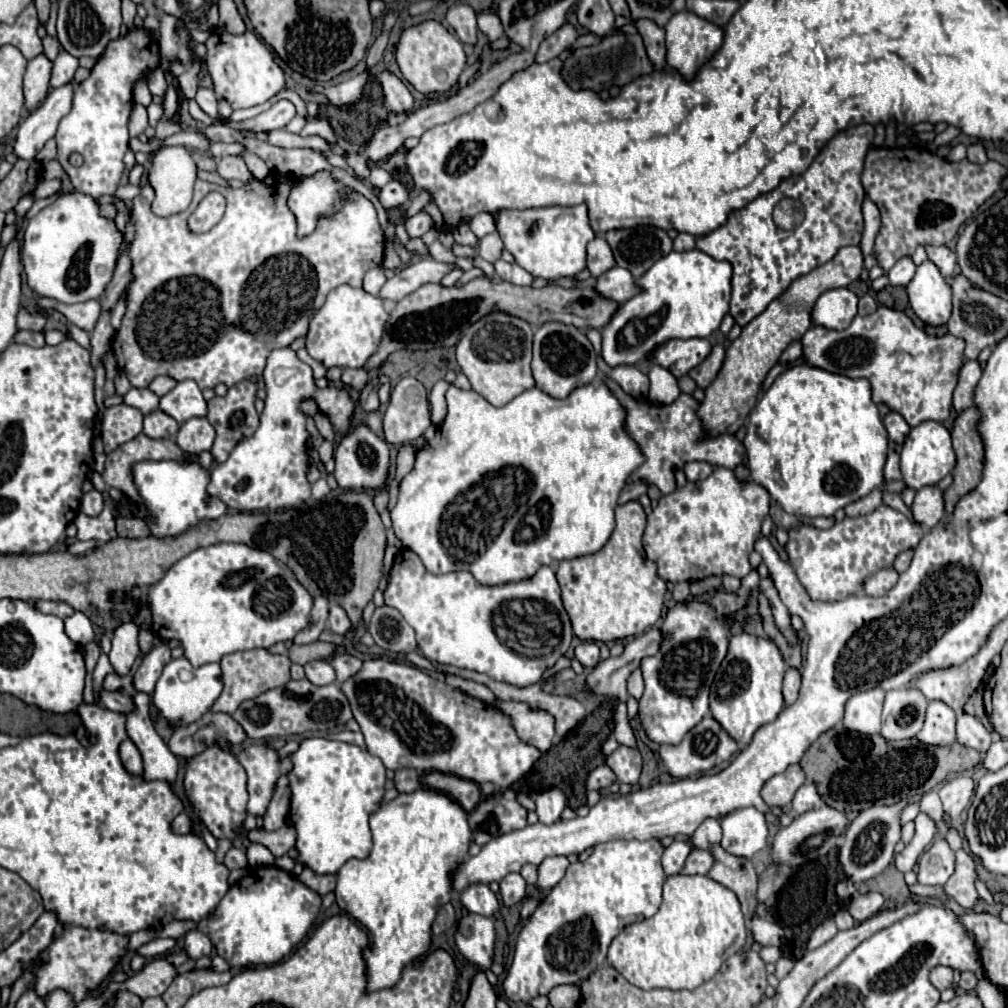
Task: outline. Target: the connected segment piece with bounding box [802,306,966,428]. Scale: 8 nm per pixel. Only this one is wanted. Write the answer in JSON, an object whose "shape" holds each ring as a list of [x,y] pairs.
{"shape":[[[878,306],[878,310],[870,316],[856,316],[852,324],[842,332],[832,332],[820,326],[812,326],[804,336],[804,356],[810,366],[824,368],[834,374],[842,374],[848,378],[866,378],[872,386],[874,404],[886,404],[892,412],[898,412],[908,426],[918,426],[924,420],[944,422],[952,410],[952,394],[958,384],[960,368],[964,366],[964,346],[966,342],[954,334],[930,336],[922,328],[918,328],[904,312]]]}

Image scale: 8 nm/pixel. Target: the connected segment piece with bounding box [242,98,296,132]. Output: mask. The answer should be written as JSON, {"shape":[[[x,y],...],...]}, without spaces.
{"shape":[[[284,98],[284,100],[278,100],[270,110],[262,112],[260,116],[256,116],[252,120],[244,120],[242,122],[242,130],[260,132],[284,128],[294,116],[296,116],[294,104]]]}

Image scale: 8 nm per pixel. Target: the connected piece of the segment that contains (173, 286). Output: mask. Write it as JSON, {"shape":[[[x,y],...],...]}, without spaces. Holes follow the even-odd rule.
{"shape":[[[272,174],[262,182],[254,180],[240,190],[196,180],[196,192],[188,210],[168,218],[152,214],[150,204],[154,192],[148,186],[142,190],[140,196],[132,200],[132,206],[124,208],[134,224],[134,240],[128,248],[132,274],[126,290],[122,292],[122,300],[126,300],[126,314],[122,318],[118,336],[114,338],[112,350],[120,370],[128,376],[134,388],[146,388],[152,382],[152,378],[156,378],[162,372],[176,380],[194,380],[202,390],[214,388],[218,382],[234,386],[242,380],[258,378],[266,366],[266,358],[272,348],[286,348],[296,338],[308,332],[310,316],[318,310],[318,306],[324,304],[330,290],[334,290],[340,284],[362,288],[364,274],[370,268],[382,264],[382,228],[378,222],[376,208],[368,198],[352,194],[350,200],[344,202],[342,212],[338,212],[332,220],[320,220],[316,232],[300,240],[296,238],[296,220],[286,206],[286,198],[292,184],[294,182],[290,178],[280,174]],[[212,190],[220,192],[226,198],[226,212],[210,232],[192,234],[186,228],[186,220],[196,210],[198,202]],[[268,260],[274,260],[274,274],[266,268]],[[248,276],[250,280],[254,280],[256,312],[248,312],[242,300],[246,288],[250,288]],[[146,298],[148,312],[142,312]]]}

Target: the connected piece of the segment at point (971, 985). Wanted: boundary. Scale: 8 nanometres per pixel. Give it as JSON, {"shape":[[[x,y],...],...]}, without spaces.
{"shape":[[[962,972],[962,974],[960,974],[958,988],[962,988],[962,990],[970,992],[970,990],[974,990],[974,988],[976,988],[976,984],[978,984],[978,978],[976,978],[976,974],[974,974],[974,972]]]}

